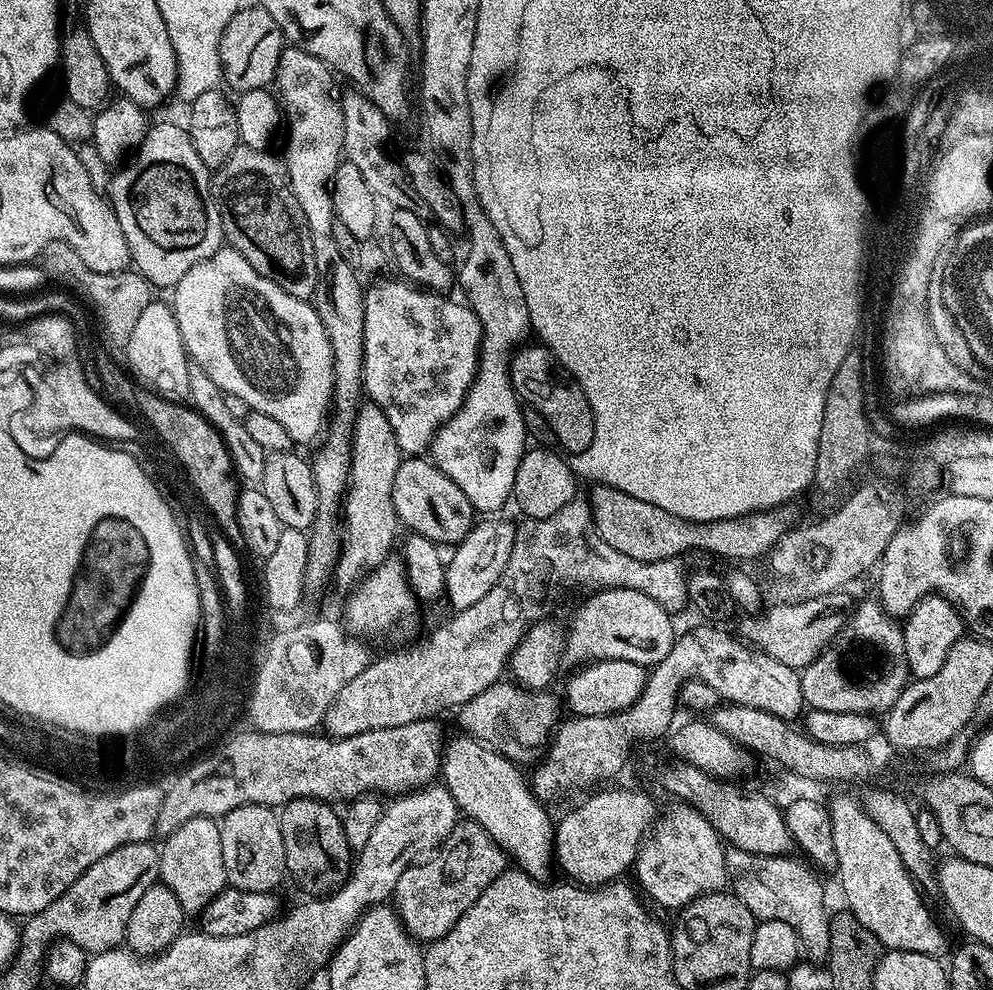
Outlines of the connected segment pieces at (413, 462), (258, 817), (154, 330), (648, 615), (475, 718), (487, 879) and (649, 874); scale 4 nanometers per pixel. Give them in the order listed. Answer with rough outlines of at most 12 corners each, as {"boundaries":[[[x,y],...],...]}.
{"boundaries":[[[423,455],[401,459],[392,501],[409,533],[459,544],[466,494]],[[267,804],[219,821],[227,883],[270,892],[285,879],[279,815]],[[167,303],[126,342],[127,367],[163,399],[188,400],[192,366]],[[606,588],[572,616],[562,660],[651,666],[678,628],[654,598]],[[497,682],[458,709],[465,733],[535,765],[562,704]],[[461,819],[398,878],[414,940],[444,937],[509,864]],[[697,808],[670,809],[640,845],[635,883],[679,910],[730,880]]]}

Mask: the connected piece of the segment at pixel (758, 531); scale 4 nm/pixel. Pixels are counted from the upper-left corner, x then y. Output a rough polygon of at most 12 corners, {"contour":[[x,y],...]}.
{"contour":[[608,484],[586,493],[602,542],[638,562],[691,548],[756,560],[783,511],[699,524]]}

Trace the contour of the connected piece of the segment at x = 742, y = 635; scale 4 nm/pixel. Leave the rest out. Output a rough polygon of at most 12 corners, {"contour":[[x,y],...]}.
{"contour":[[839,590],[741,615],[739,639],[803,670],[840,632]]}

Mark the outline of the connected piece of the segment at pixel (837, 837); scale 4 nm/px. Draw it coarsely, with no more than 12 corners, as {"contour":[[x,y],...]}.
{"contour":[[855,795],[831,797],[847,911],[885,949],[948,940],[894,842]]}

